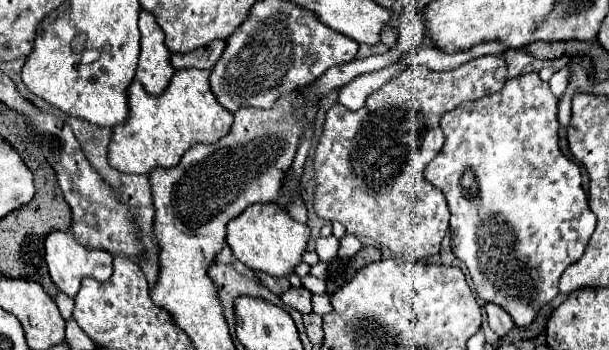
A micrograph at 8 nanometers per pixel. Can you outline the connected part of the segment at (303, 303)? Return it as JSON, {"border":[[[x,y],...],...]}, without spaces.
{"border":[[[291,287],[289,291],[285,291],[281,295],[281,301],[289,307],[295,307],[299,313],[311,313],[313,307],[311,307],[311,293],[305,289],[305,287]]]}

